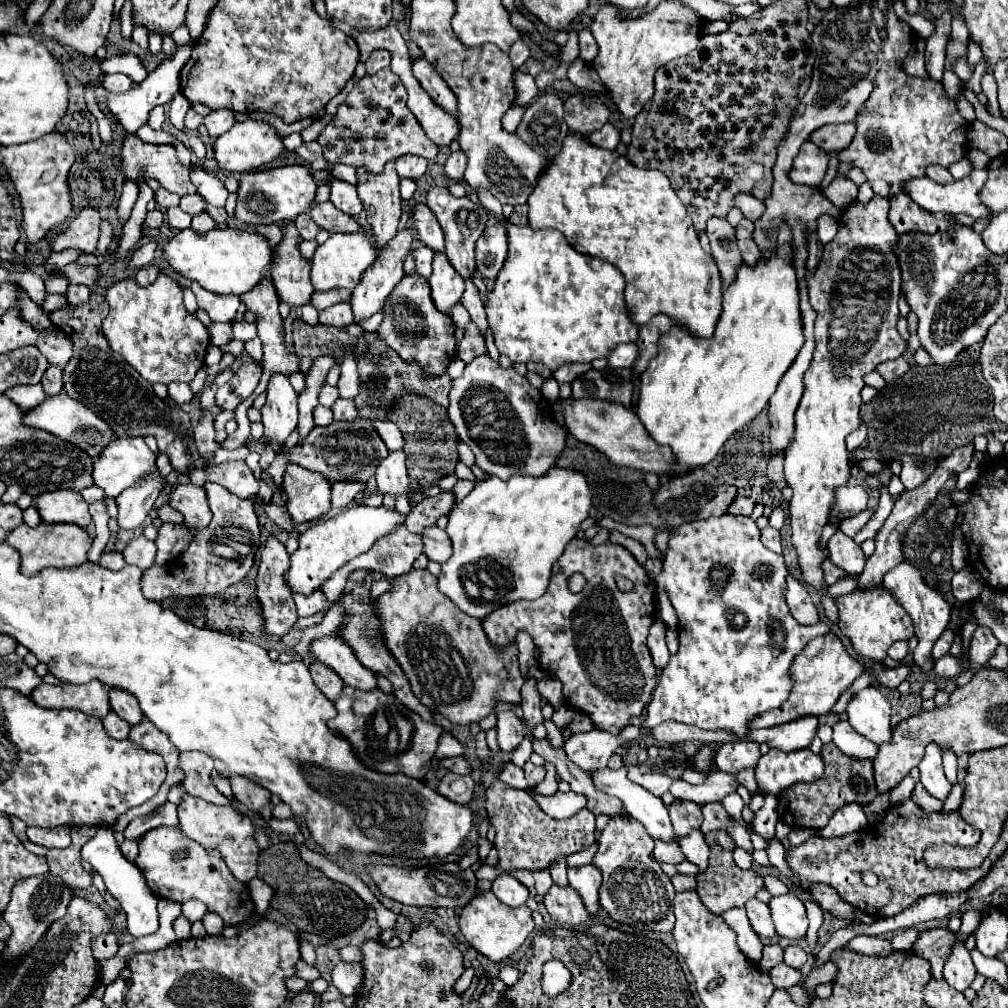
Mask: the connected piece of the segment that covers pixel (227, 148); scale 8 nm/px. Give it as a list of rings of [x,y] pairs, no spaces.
[[[247,119],[243,123],[235,123],[227,133],[217,137],[213,151],[221,169],[231,173],[247,173],[277,159],[283,151],[283,145],[281,145],[281,137],[277,137],[277,131],[269,123]]]

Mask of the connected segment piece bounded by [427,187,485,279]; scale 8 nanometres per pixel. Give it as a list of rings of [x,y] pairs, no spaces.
[[[435,187],[429,191],[427,195],[427,205],[429,209],[435,213],[443,233],[445,233],[445,255],[451,261],[451,265],[455,267],[455,271],[463,277],[469,279],[475,271],[475,241],[481,237],[485,225],[479,225],[479,211],[483,211],[481,205],[477,205],[473,199],[469,197],[453,197],[445,187]]]

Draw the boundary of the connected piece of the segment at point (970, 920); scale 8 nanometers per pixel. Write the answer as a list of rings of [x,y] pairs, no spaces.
[[[965,911],[961,915],[961,921],[963,921],[963,925],[961,925],[961,937],[967,937],[967,935],[971,935],[977,929],[977,925],[981,921],[981,911]]]

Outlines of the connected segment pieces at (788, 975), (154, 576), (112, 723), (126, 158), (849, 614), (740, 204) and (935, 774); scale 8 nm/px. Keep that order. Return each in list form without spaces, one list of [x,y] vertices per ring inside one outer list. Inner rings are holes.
[[[785,963],[775,965],[769,971],[769,977],[771,977],[773,985],[779,987],[779,989],[789,989],[789,987],[793,987],[793,985],[797,985],[797,983],[803,981],[803,975],[797,969],[793,969],[793,967],[785,965]]]
[[[207,483],[205,491],[209,495],[209,505],[213,519],[205,529],[193,529],[195,535],[189,549],[177,559],[177,563],[153,565],[141,577],[141,591],[145,599],[163,601],[165,597],[203,597],[217,595],[229,585],[239,583],[247,571],[253,567],[255,551],[259,547],[259,519],[255,503],[241,501],[217,483]]]
[[[109,711],[101,719],[101,723],[103,723],[103,727],[105,727],[105,731],[107,731],[109,737],[113,737],[113,739],[127,739],[127,735],[129,735],[129,723],[121,721],[121,717],[117,717],[117,713]]]
[[[137,135],[125,137],[123,145],[121,145],[121,153],[123,153],[123,173],[127,179],[137,181],[139,171],[145,173],[145,177],[153,177],[161,183],[161,187],[165,187],[167,191],[173,191],[177,195],[191,195],[197,193],[197,187],[191,183],[191,169],[185,169],[185,165],[179,163],[175,149],[171,145],[151,145],[141,141]]]
[[[875,587],[869,591],[853,591],[847,595],[841,595],[835,599],[839,607],[839,629],[843,631],[845,637],[851,639],[853,649],[867,659],[883,661],[887,657],[887,649],[895,641],[907,641],[911,639],[913,633],[913,621],[905,613],[905,609],[891,597],[891,593],[883,587]]]
[[[741,193],[741,195],[737,195],[733,203],[735,203],[735,207],[737,207],[737,209],[741,209],[743,217],[745,217],[745,219],[749,219],[749,221],[757,221],[757,219],[761,217],[761,213],[765,211],[763,201],[755,199],[755,197],[753,197],[753,195],[749,195],[749,193]]]
[[[929,745],[925,751],[923,761],[919,763],[919,771],[921,771],[921,783],[927,789],[929,795],[945,801],[949,797],[951,791],[951,783],[947,781],[945,773],[943,773],[943,765],[941,765],[941,753],[937,745]]]

